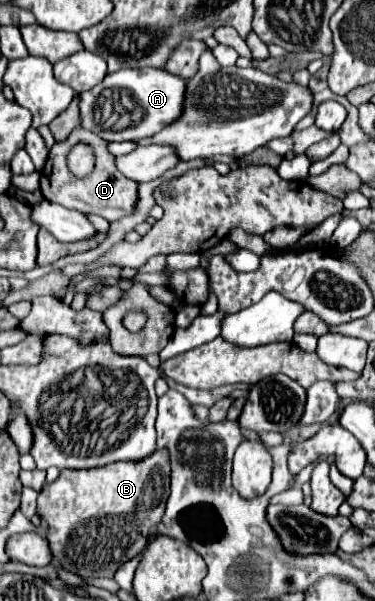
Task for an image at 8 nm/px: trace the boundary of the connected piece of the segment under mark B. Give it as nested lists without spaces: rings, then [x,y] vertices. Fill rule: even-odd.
[[[165,449],[155,451],[153,457],[149,455],[149,459],[143,459],[141,463],[119,461],[93,471],[61,471],[37,497],[37,515],[49,527],[45,539],[59,565],[79,577],[111,579],[123,563],[137,557],[165,513],[169,471]],[[103,523],[107,527],[123,529],[103,529]]]

